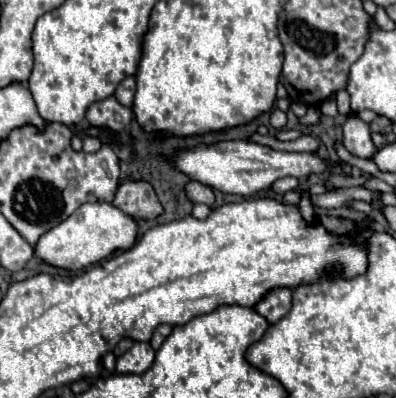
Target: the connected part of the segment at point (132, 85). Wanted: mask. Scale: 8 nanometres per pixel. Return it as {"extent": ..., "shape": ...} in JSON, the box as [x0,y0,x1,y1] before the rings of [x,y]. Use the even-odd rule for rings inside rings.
{"extent":[114,76,136,106],"shape":[[[128,76],[128,78],[124,78],[124,80],[118,84],[114,96],[116,96],[116,100],[118,100],[120,104],[124,104],[124,106],[132,106],[134,92],[136,92],[136,82],[134,82],[132,76]]]}

